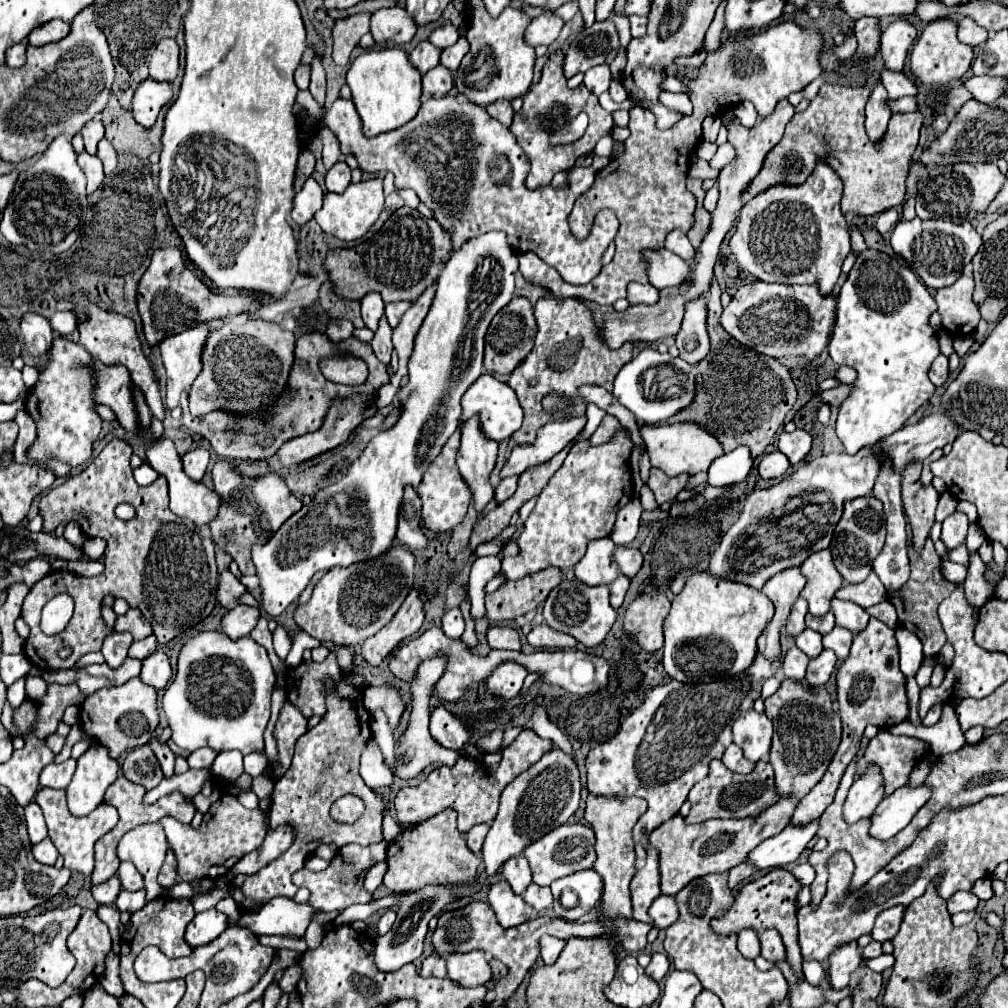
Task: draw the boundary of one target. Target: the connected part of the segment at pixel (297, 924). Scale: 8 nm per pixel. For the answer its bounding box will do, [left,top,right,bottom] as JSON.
[237,897,315,937]

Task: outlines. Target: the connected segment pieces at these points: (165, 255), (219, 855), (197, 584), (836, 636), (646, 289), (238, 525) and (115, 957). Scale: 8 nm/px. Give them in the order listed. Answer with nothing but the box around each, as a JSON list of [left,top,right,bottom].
[[139,247,253,345],[159,795,267,881],[21,439,219,671],[823,627,853,661],[627,283,659,305],[209,461,301,575],[101,945,125,997]]

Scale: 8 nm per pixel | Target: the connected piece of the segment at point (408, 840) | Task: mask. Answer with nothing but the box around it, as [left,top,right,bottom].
[383,809,479,893]

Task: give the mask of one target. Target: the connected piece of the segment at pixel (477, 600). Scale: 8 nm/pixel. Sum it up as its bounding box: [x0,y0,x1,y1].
[469,555,501,621]

